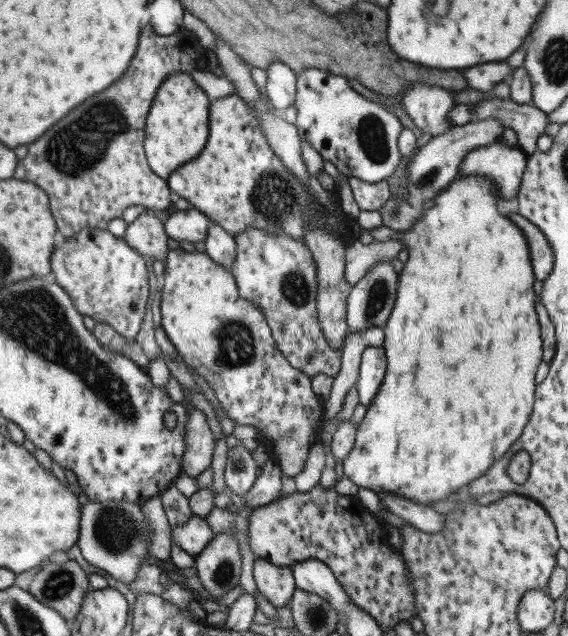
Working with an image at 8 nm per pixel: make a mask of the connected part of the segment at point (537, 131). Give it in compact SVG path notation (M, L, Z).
M492 95L472 106L471 122L479 122L485 118L497 118L501 125L513 129L516 133L517 148L526 155L536 150L537 137L545 135L548 122L547 113L526 103L515 104L508 99L499 99Z

